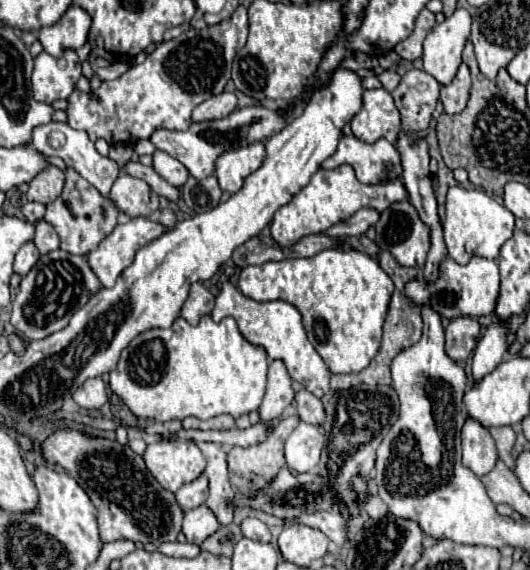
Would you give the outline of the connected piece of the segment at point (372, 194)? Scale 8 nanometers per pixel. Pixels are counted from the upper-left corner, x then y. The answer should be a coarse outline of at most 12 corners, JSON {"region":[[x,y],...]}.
{"region":[[348,164],[318,170],[270,224],[290,246],[362,208],[406,200],[400,178],[362,184]]}

